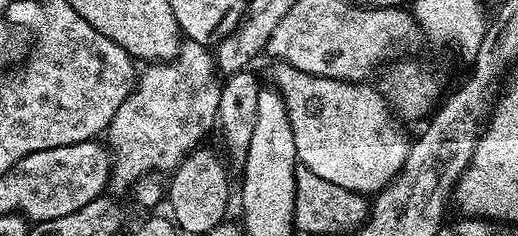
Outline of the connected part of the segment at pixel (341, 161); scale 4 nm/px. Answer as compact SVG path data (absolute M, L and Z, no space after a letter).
M284 62L274 65L271 84L289 107L300 167L362 194L382 192L396 180L407 162L411 136L405 133L406 125L395 115L384 91L372 88L369 82L352 84L307 74Z

